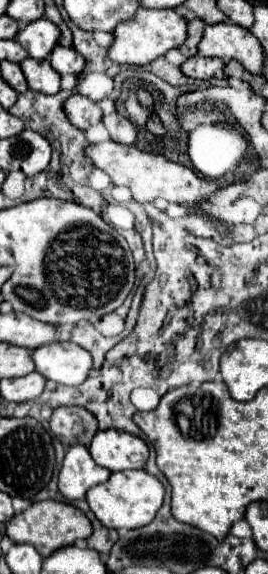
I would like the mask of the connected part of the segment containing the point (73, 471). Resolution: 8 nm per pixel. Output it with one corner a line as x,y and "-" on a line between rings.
73,445
65,453
61,471
59,471
59,491
65,499
81,499
85,493
99,483
105,483
109,479
111,471
105,467
99,467
87,447
83,445

